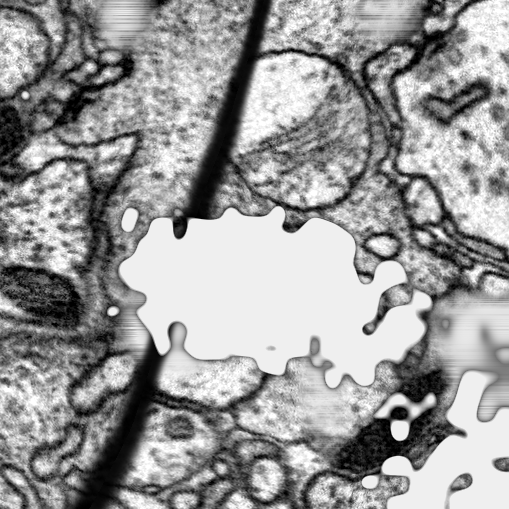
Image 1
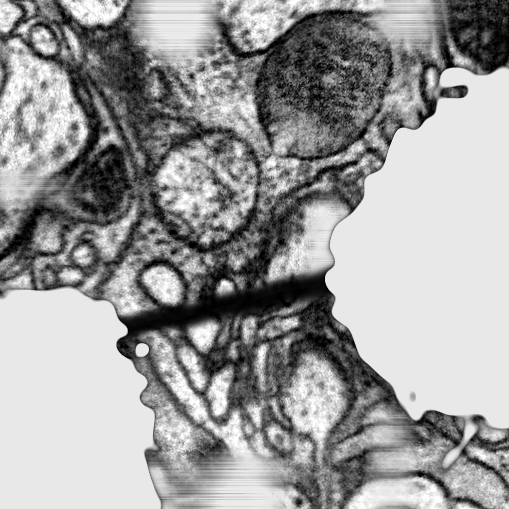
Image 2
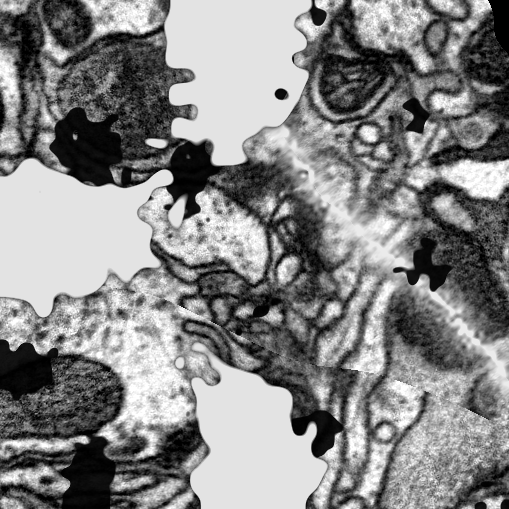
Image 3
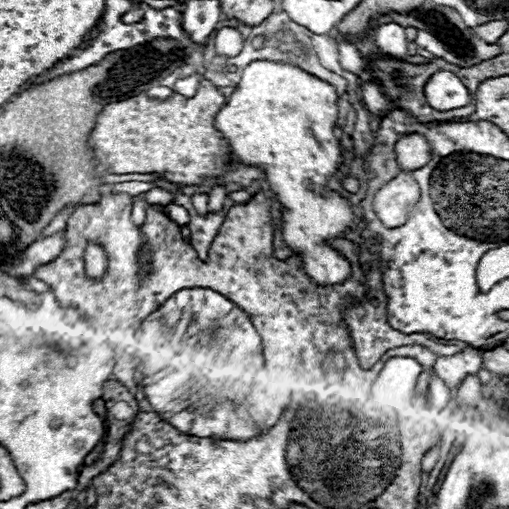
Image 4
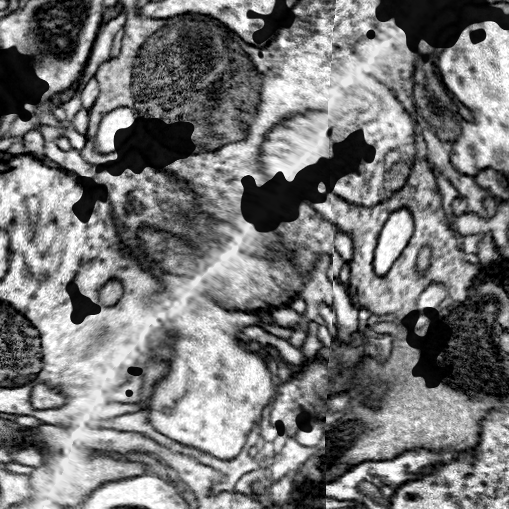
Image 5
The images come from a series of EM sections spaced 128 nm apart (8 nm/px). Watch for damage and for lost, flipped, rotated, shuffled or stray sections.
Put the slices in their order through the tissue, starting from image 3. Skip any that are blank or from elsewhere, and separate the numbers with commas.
3, 2, 5, 4, 1

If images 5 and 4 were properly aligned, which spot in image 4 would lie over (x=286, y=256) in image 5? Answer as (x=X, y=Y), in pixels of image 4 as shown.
(x=249, y=258)

